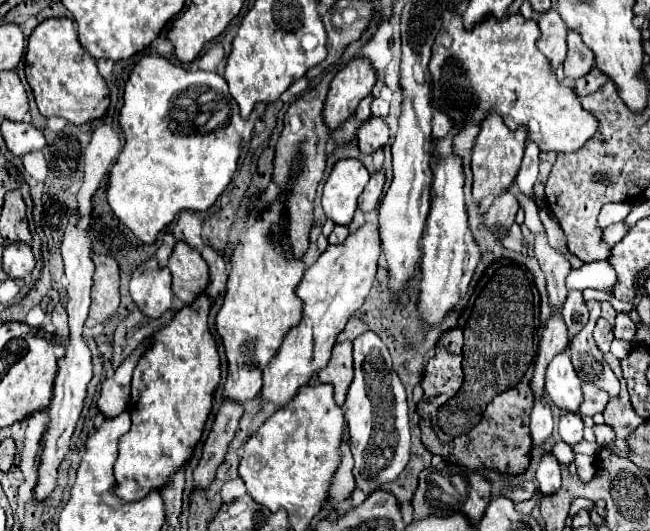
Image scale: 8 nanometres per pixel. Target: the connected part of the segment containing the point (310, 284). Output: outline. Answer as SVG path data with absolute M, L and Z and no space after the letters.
M364 223L356 233L340 245L328 245L320 259L308 267L296 293L302 299L302 319L292 331L286 333L280 349L274 353L270 363L264 369L264 387L262 387L262 405L274 403L276 407L286 405L302 385L308 385L310 377L326 367L330 351L336 343L340 331L354 315L354 311L364 303L380 257L380 235L374 223Z

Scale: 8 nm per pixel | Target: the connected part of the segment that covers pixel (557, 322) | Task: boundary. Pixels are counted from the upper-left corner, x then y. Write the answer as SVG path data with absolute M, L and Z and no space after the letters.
M552 315L542 339L540 339L540 349L538 349L538 357L536 357L536 369L534 369L534 377L532 377L532 393L534 399L540 401L544 397L544 383L546 383L546 367L548 363L562 351L568 349L568 333L564 327L564 321L560 315Z

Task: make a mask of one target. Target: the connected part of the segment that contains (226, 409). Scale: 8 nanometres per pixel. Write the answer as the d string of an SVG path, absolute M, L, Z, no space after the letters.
M222 403L220 411L216 413L212 431L208 439L204 441L202 459L198 467L194 469L194 491L196 489L208 489L216 477L216 469L224 461L224 455L228 451L228 443L234 439L234 433L238 429L240 417L244 409L240 403Z

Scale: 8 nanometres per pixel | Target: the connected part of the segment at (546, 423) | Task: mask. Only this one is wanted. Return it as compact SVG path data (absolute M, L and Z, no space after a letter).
M540 401L532 409L530 417L530 431L532 431L532 445L540 447L552 433L552 413L546 401Z

